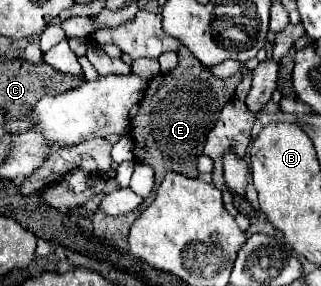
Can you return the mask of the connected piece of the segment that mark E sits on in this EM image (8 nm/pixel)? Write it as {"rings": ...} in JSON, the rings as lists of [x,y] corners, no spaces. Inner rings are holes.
{"rings":[[[179,49],[179,65],[175,71],[149,81],[139,111],[131,119],[129,135],[133,139],[135,161],[149,165],[155,171],[155,181],[161,181],[169,171],[183,173],[185,177],[199,175],[197,159],[203,153],[211,123],[215,125],[221,109],[233,99],[233,81],[239,81],[239,73],[219,79],[211,75],[189,49]]]}

